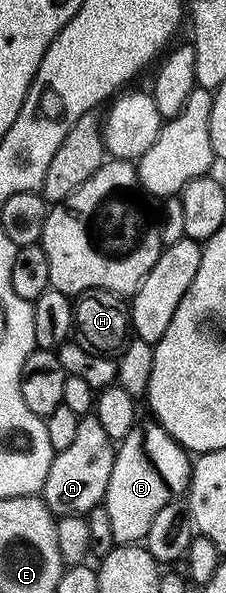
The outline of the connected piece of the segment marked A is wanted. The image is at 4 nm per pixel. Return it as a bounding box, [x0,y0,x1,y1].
[42,412,115,518]

